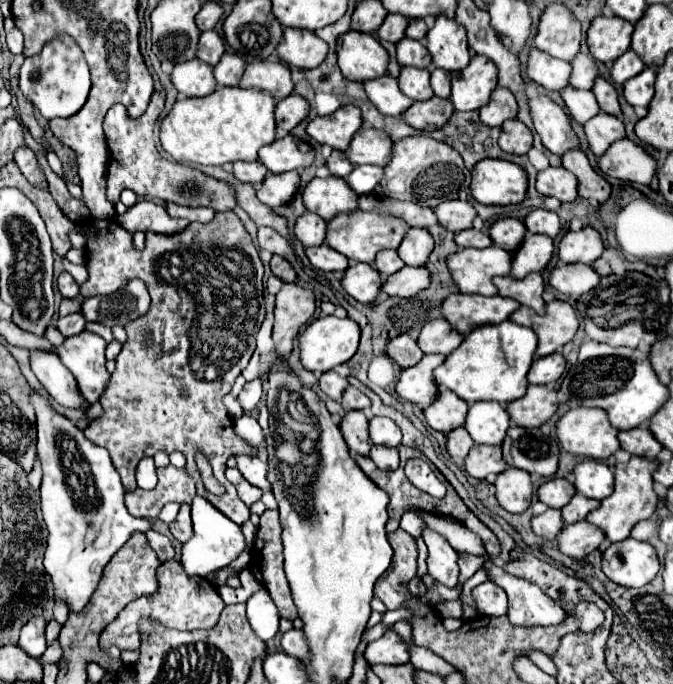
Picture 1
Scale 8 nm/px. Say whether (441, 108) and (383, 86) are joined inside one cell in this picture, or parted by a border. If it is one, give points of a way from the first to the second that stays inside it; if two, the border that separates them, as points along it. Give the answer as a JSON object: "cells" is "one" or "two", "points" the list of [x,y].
{"cells":"two","points":[[401,116],[402,113],[404,113],[404,111],[407,111],[415,102]]}

